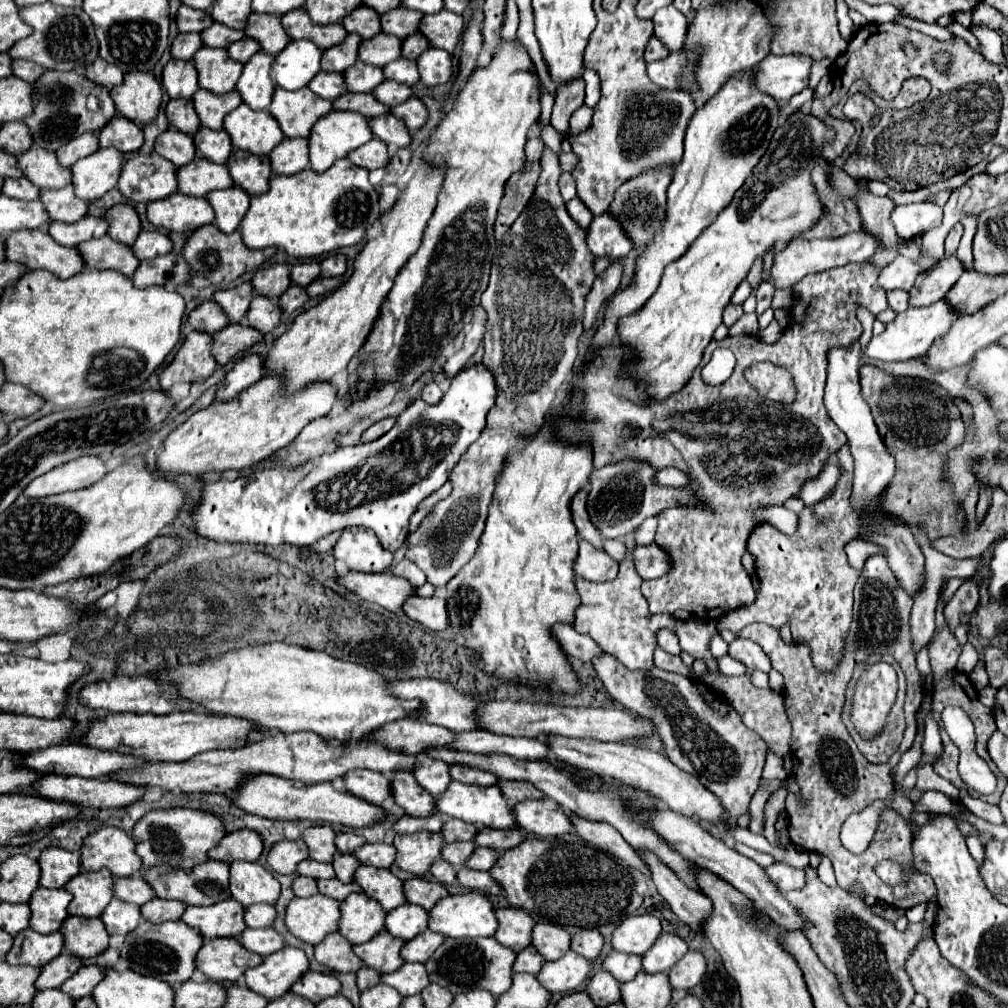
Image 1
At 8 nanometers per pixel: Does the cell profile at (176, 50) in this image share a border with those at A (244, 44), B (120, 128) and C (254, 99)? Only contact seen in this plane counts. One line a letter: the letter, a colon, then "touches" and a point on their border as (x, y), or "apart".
A: apart
B: apart
C: apart

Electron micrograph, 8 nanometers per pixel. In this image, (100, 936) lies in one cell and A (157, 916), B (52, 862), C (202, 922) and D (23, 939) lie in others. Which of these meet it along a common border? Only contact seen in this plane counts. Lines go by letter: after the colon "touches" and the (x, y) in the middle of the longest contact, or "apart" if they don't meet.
A: apart
B: apart
C: apart
D: touches (62, 939)

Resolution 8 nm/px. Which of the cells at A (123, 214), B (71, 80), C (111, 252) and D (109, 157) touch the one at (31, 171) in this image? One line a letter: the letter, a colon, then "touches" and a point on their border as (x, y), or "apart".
A: apart
B: touches (43, 148)
C: apart
D: touches (70, 175)

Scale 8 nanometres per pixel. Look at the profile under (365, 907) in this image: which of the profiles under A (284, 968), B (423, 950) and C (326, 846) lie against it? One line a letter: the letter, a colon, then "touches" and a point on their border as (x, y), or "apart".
A: apart
B: apart
C: apart

